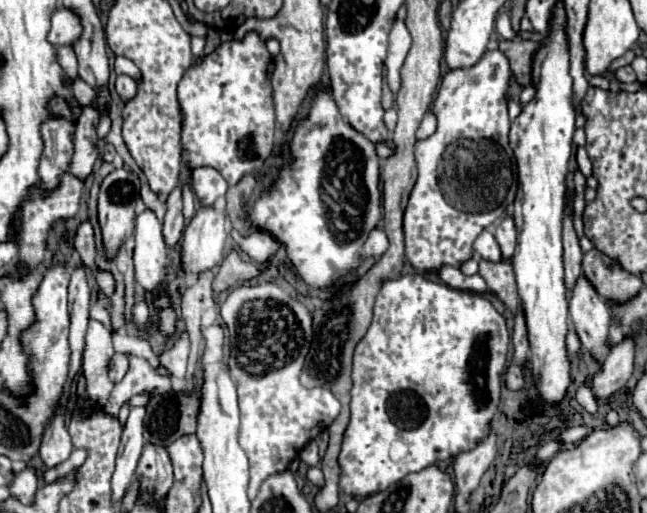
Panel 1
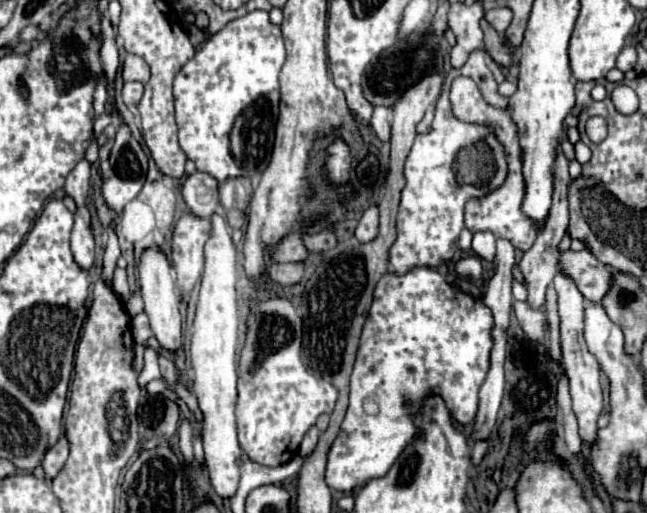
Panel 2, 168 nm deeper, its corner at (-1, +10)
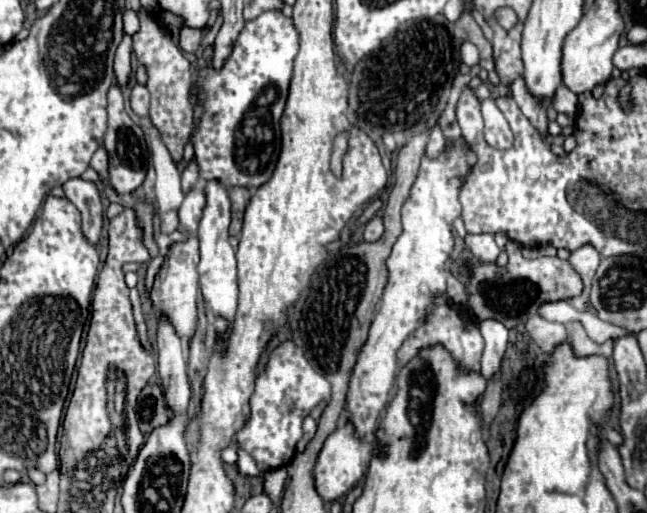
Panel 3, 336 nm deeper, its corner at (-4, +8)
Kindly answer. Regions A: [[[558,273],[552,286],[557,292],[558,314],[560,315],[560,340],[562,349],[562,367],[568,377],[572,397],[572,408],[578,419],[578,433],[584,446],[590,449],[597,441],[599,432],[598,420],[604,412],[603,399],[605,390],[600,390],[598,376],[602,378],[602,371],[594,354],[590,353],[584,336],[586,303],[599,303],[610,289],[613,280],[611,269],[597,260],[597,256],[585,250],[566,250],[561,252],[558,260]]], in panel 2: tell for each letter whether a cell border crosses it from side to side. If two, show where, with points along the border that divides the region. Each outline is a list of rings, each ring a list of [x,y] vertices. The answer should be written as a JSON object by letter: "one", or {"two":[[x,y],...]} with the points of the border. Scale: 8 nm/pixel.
{"A":{"two":[[559,272],[563,272],[572,279],[586,302]]}}

